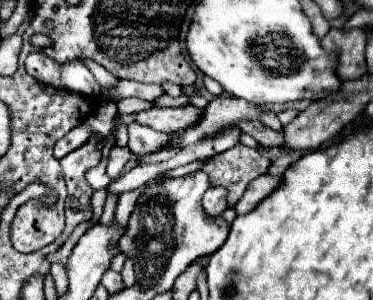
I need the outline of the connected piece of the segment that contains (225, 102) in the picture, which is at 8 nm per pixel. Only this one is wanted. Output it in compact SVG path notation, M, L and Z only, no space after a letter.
M220 95L220 97L214 97L206 109L202 111L200 115L200 123L196 123L196 127L188 127L188 131L176 131L176 139L172 139L172 143L168 143L168 147L164 147L164 151L156 151L152 155L144 155L144 159L138 161L138 165L150 165L150 163L162 163L162 161L168 161L172 159L172 155L176 151L184 151L184 147L188 147L188 143L198 143L200 139L204 139L204 135L218 135L220 131L224 131L224 127L238 127L240 121L252 121L252 119L260 119L262 113L280 113L282 109L296 109L296 111L304 111L310 103L284 103L284 105L276 105L276 103L270 103L270 105L252 105L244 99L236 99L236 97L226 97L226 95Z

